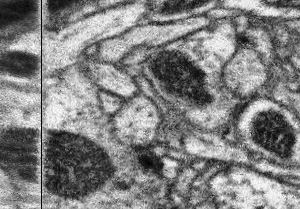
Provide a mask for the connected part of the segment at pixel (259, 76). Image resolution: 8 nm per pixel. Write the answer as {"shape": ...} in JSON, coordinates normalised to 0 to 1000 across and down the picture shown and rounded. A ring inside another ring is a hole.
{"shape":[[[803,230],[753,316],[747,359],[753,416],[823,474],[850,464],[850,435],[877,421],[900,368],[897,316],[877,297],[873,268],[850,234]]]}

